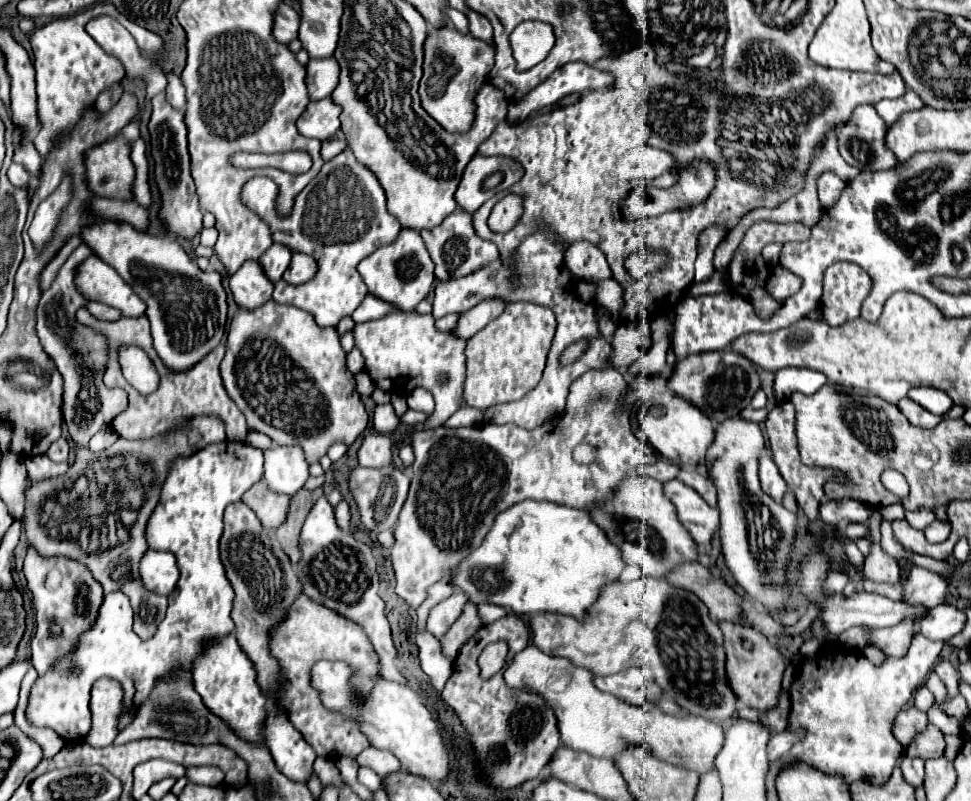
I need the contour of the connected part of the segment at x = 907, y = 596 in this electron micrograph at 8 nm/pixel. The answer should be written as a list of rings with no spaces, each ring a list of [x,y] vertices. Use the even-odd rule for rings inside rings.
[[[912,566],[904,584],[904,602],[920,604],[926,610],[944,602],[948,580],[922,566]]]

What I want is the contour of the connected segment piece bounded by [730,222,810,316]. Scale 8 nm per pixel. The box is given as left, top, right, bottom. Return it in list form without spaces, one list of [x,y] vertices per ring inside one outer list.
[[[758,222],[754,224],[740,248],[736,250],[734,254],[734,260],[732,260],[732,268],[730,268],[730,286],[734,292],[738,292],[740,296],[744,296],[746,300],[750,300],[754,304],[754,308],[762,314],[762,316],[770,316],[774,310],[780,308],[780,302],[777,302],[764,290],[764,282],[768,278],[768,266],[766,262],[762,260],[760,256],[760,250],[766,246],[766,244],[772,244],[772,242],[792,242],[792,240],[798,240],[798,242],[804,242],[810,238],[810,228],[804,226],[804,224],[772,224],[772,222]]]

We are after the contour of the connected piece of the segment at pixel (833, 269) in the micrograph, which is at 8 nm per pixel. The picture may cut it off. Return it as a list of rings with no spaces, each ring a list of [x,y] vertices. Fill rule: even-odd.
[[[836,262],[829,266],[823,279],[823,293],[821,297],[822,317],[830,326],[840,326],[860,316],[862,300],[870,294],[870,276],[856,264],[850,262]]]

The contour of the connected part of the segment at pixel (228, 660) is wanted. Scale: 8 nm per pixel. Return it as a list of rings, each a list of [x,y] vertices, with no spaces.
[[[234,634],[226,636],[226,640],[220,640],[218,644],[210,644],[210,648],[206,648],[194,662],[194,688],[202,696],[206,708],[222,718],[228,728],[242,736],[242,740],[254,744],[264,742],[264,720],[268,716],[266,696],[256,682],[256,670],[250,658],[244,656]]]

